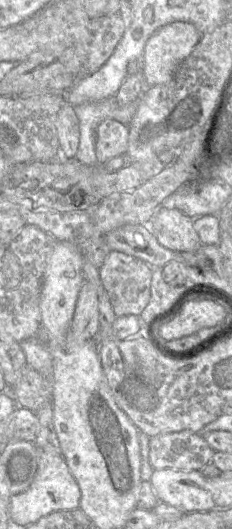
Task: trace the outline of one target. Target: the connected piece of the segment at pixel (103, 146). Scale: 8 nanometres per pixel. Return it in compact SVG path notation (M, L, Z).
M104 119L94 132L94 150L99 165L118 155L125 155L129 127L114 119Z

